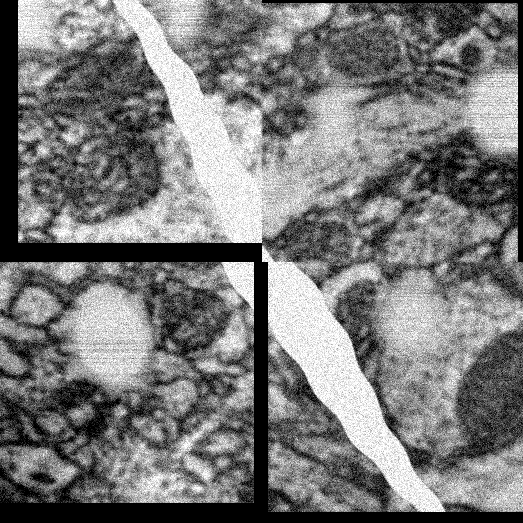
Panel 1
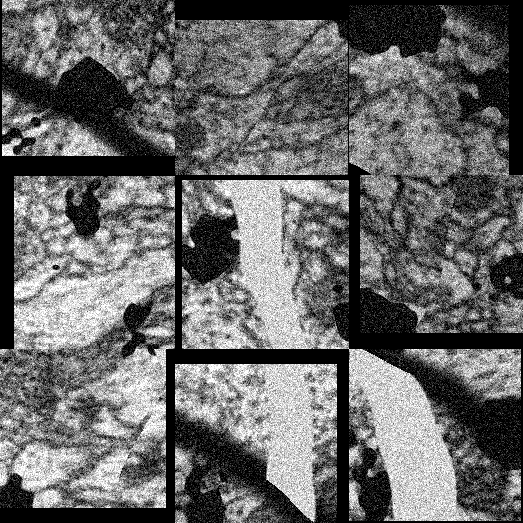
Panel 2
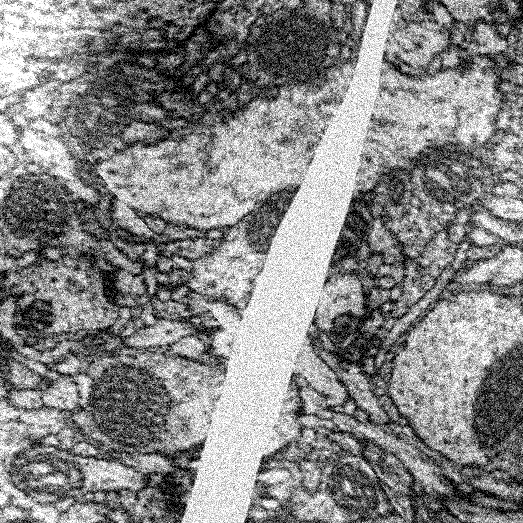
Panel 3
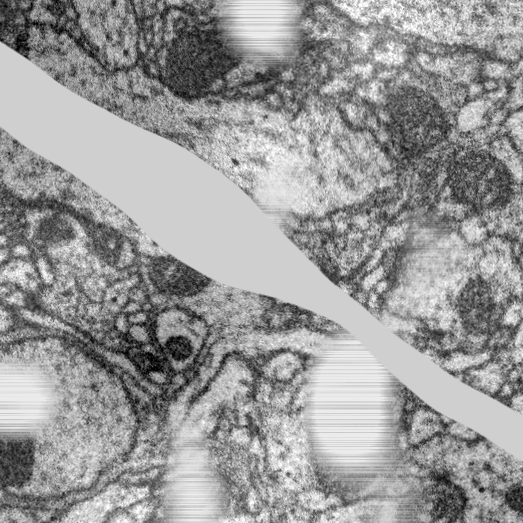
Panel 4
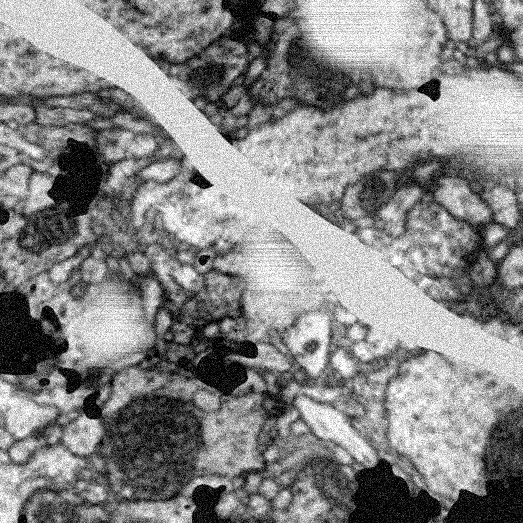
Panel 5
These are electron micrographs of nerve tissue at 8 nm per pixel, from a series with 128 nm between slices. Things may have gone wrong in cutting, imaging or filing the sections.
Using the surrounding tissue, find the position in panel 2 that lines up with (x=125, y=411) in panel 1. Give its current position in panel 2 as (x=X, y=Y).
(x=507, y=218)

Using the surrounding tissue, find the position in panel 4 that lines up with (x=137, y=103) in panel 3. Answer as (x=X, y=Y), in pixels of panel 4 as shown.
(x=375, y=80)

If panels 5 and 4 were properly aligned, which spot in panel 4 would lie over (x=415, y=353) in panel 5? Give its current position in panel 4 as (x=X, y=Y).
(x=84, y=349)

